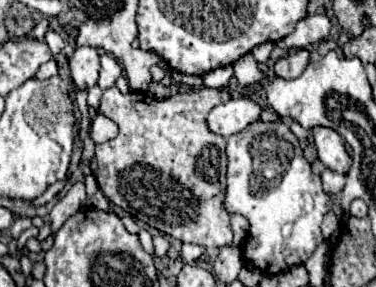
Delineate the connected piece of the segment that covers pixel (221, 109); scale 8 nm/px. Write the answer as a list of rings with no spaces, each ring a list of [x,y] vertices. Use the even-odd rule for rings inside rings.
[[[230,99],[226,103],[216,105],[208,113],[206,123],[212,133],[228,139],[230,135],[246,129],[258,117],[260,117],[260,105],[254,103],[252,99]]]

